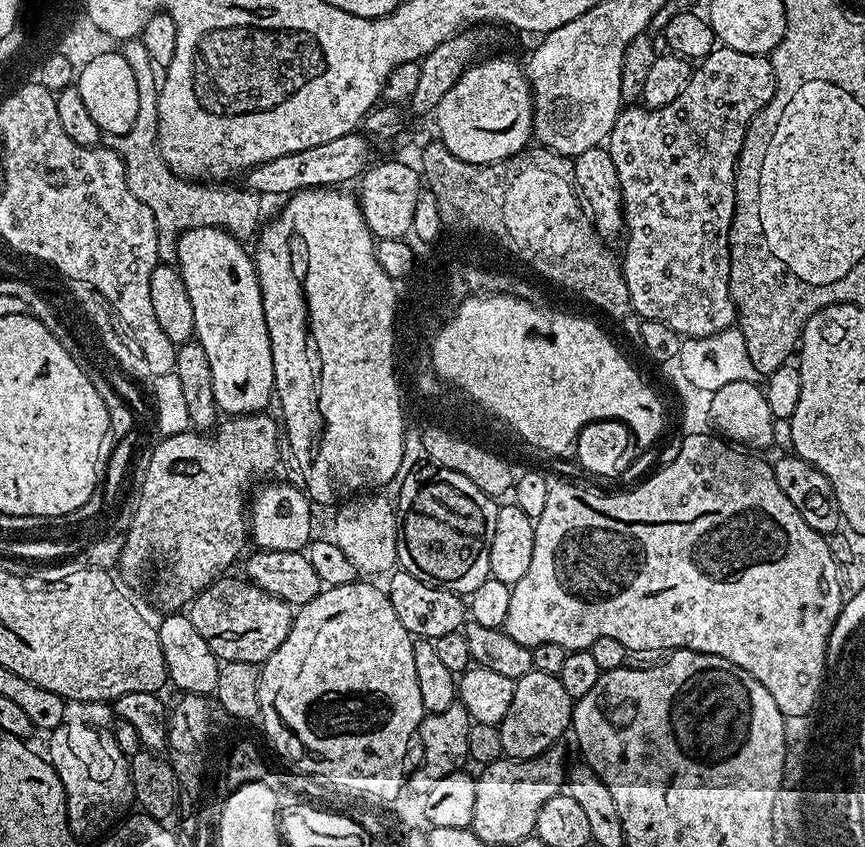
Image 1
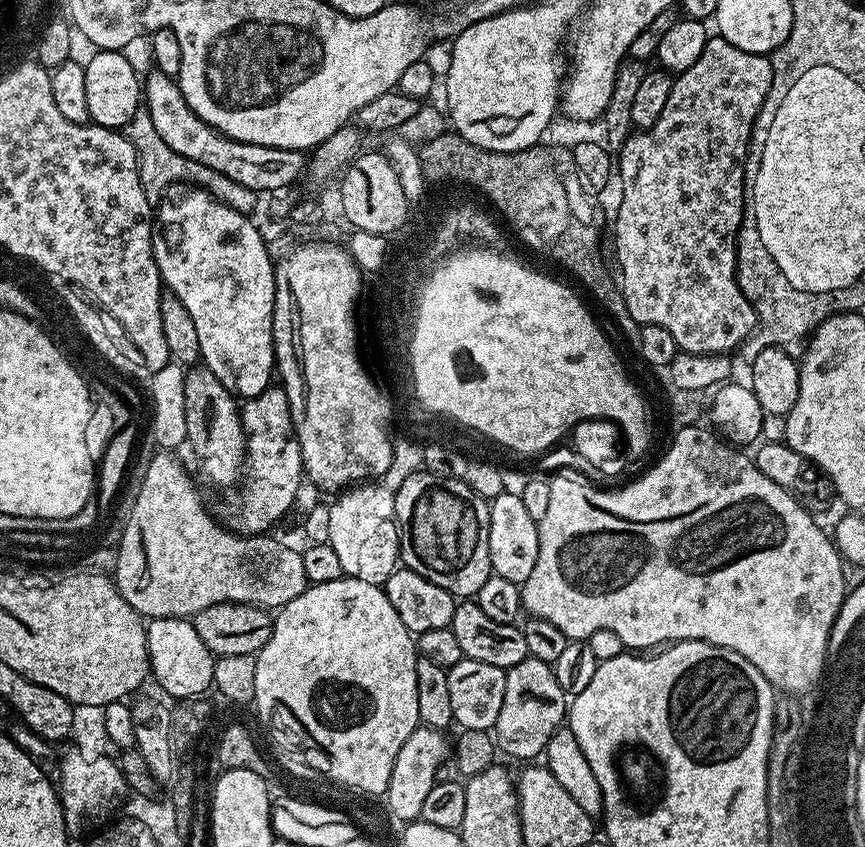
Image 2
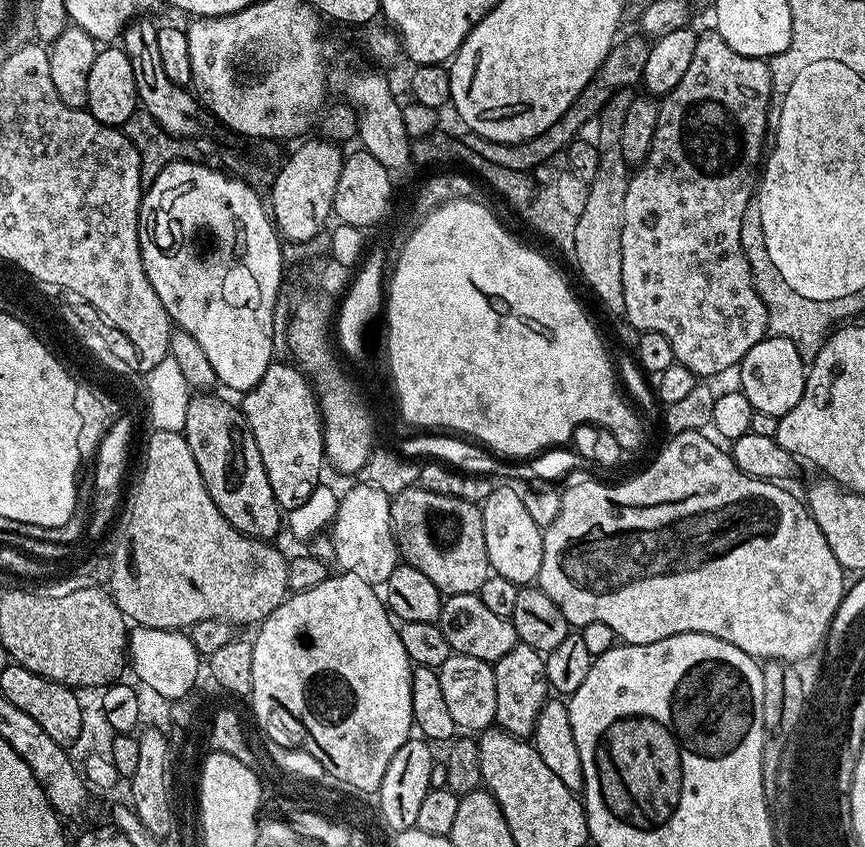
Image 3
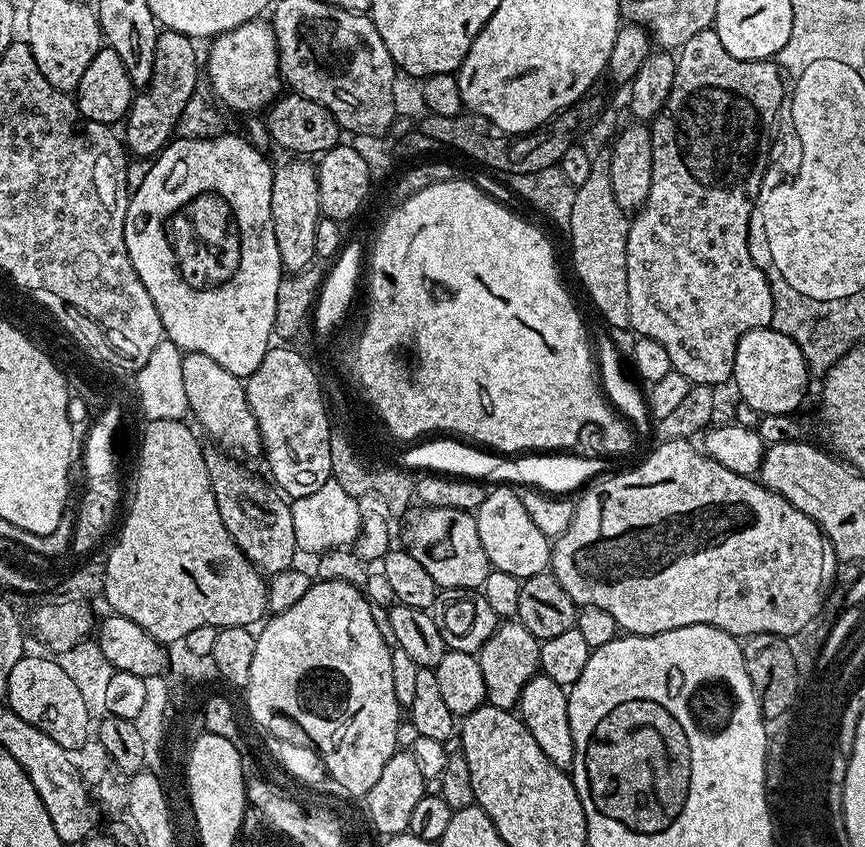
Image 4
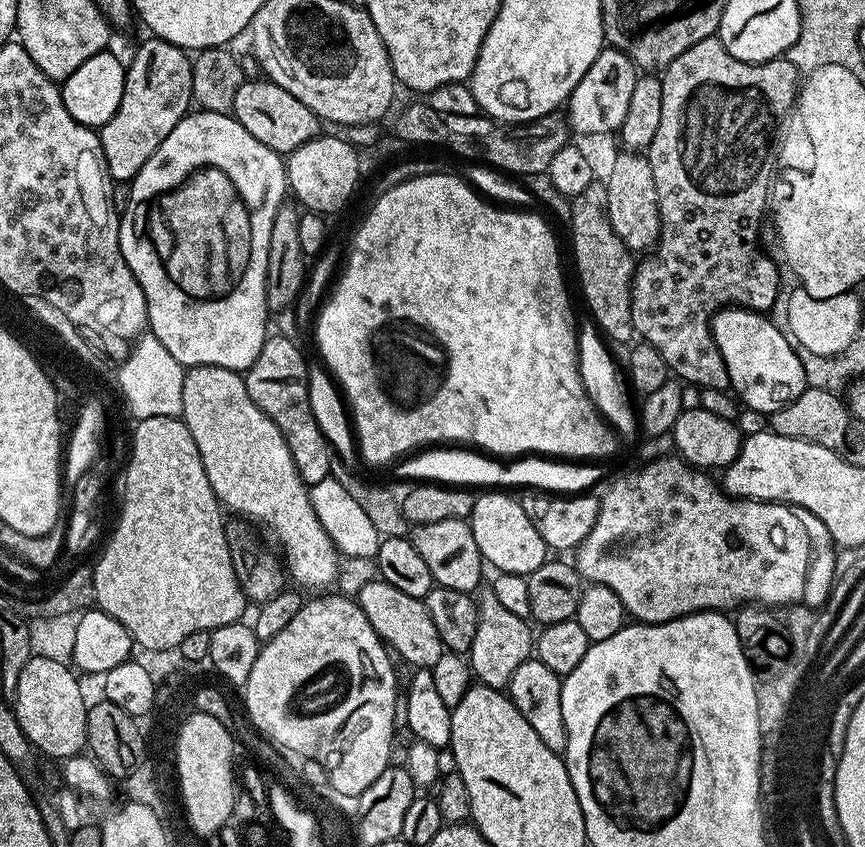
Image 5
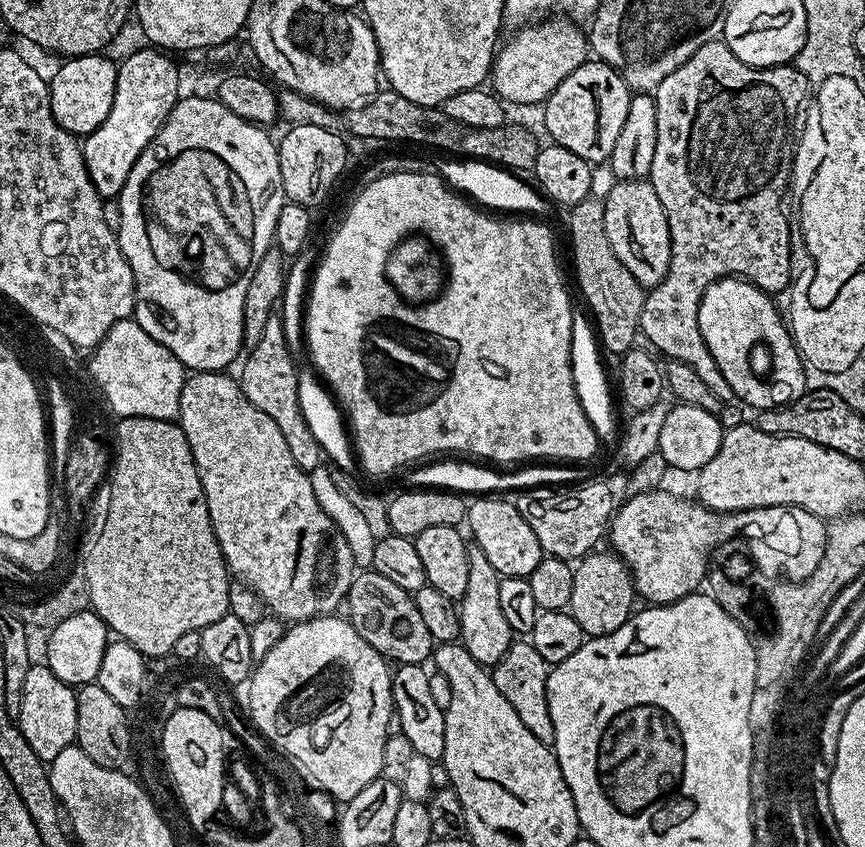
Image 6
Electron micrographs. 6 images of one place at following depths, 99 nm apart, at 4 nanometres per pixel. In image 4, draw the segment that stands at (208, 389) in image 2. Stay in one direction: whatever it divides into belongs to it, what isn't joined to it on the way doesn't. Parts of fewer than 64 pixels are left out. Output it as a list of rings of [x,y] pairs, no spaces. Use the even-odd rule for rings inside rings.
[[[208,446],[204,449],[204,457],[206,470],[210,474],[214,502],[218,502],[218,514],[222,514],[222,522],[230,538],[234,538],[242,554],[246,554],[246,558],[261,574],[267,574],[269,577],[277,576],[282,570],[293,567],[297,563],[298,551],[291,503],[279,491],[274,490],[271,483],[263,484],[248,469],[251,467],[245,466],[227,452],[215,446]]]

